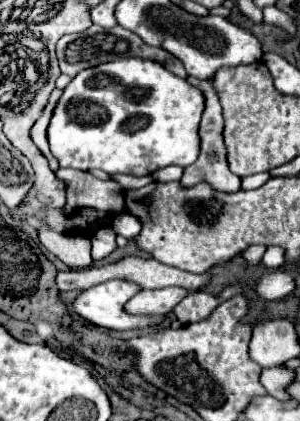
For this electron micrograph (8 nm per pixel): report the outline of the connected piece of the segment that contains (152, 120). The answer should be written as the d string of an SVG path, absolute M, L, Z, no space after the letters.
M145 57L117 59L117 61L111 61L111 63L103 63L103 65L97 65L97 67L81 71L65 87L63 97L59 99L59 103L55 107L55 113L53 113L53 119L49 123L47 137L49 137L51 151L59 159L61 167L73 167L73 169L81 169L81 171L87 171L87 169L95 167L95 169L103 169L105 173L129 173L129 175L141 177L141 175L151 175L153 171L157 171L161 167L167 167L167 165L187 167L187 165L195 163L195 159L199 157L199 133L197 131L199 131L199 121L201 121L201 115L203 115L203 109L205 109L205 97L203 97L203 93L197 87L189 85L185 79L169 73L161 63L157 63L153 59L145 59Z

